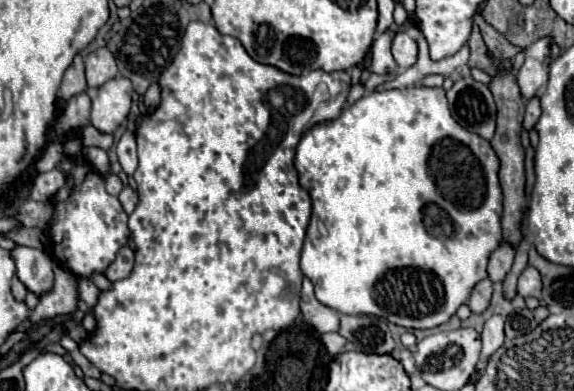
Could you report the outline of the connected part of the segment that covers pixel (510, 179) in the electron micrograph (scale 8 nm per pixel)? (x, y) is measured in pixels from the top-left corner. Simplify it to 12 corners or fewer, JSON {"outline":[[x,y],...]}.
{"outline":[[510,69],[492,79],[490,141],[500,159],[504,241],[518,247],[524,197],[524,99]]}

